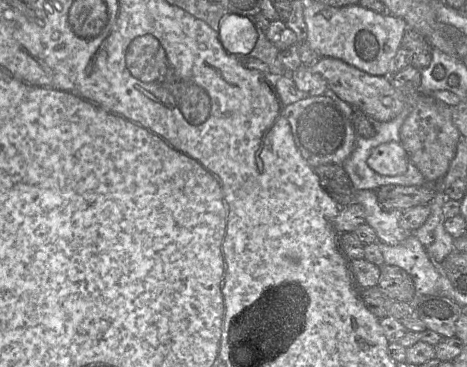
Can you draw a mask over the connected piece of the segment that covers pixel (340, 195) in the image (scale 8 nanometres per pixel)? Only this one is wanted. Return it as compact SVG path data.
M324 164L313 168L322 189L342 208L355 200L356 189L342 165Z

